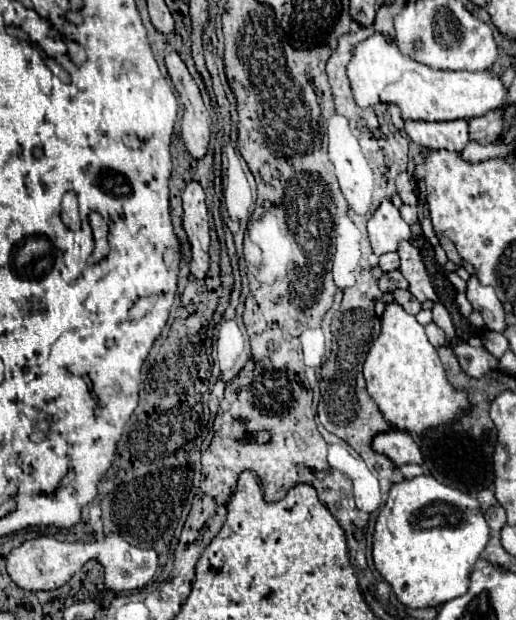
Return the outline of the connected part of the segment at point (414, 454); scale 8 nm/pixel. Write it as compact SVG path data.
M392 428L386 434L378 434L372 440L372 448L380 454L390 456L390 460L394 460L396 466L404 466L404 464L424 466L422 452L420 452L418 444L414 442L414 438L408 432L402 432L398 428Z

